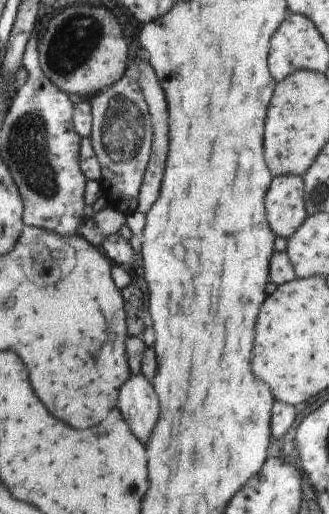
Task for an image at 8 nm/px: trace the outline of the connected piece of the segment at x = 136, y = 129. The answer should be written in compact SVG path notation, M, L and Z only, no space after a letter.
M129 74L116 85L112 85L88 101L92 107L92 140L97 152L98 163L101 164L99 179L101 197L106 199L112 209L132 216L138 207L138 189L143 183L146 167L153 155L153 127L149 112L149 104L144 103L138 79Z

